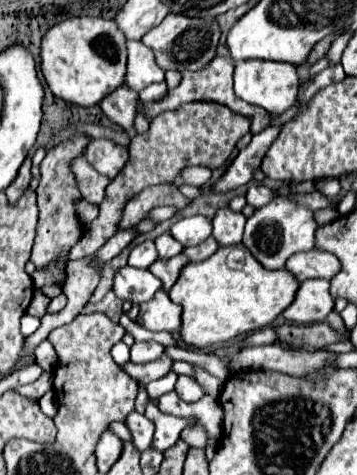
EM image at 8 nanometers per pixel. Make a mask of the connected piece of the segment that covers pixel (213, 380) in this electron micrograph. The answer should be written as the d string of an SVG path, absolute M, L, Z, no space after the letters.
M195 367L195 377L197 377L197 383L201 383L205 387L206 394L212 397L218 397L223 383L213 375L209 375L207 371L203 371L201 367Z

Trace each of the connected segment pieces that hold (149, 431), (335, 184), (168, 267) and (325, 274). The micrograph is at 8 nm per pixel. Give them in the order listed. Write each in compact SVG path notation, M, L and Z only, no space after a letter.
M133 411L129 415L129 421L127 421L131 433L133 433L133 445L139 449L139 451L145 451L151 447L151 441L153 441L153 433L155 433L155 425L153 421L147 421L145 415L139 415L137 411Z
M333 177L317 179L315 189L321 191L323 195L327 195L327 197L337 197L339 195L339 179L333 179Z
M181 253L181 255L175 255L171 259L157 259L149 271L155 273L163 281L163 291L169 291L173 287L173 283L177 281L181 269L187 263L189 263L189 257Z
M313 249L313 251L291 255L287 269L299 281L307 281L307 279L315 279L315 277L317 279L331 279L341 271L341 263L333 253Z

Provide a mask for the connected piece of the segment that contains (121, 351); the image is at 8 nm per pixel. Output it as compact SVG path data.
M117 343L113 349L111 349L111 355L115 359L117 365L123 365L130 360L130 348L125 343Z

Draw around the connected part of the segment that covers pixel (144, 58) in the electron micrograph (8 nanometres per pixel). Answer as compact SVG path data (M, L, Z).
M127 41L127 51L129 63L125 83L133 91L141 91L151 83L165 81L165 71L155 63L153 51L147 45L143 45L141 41Z

